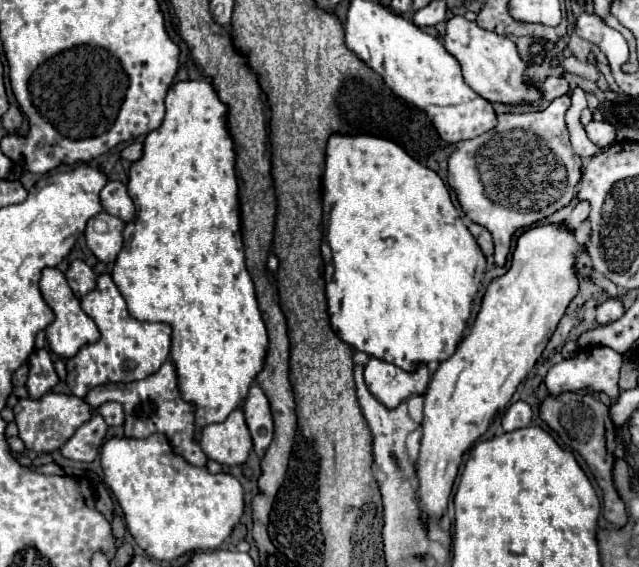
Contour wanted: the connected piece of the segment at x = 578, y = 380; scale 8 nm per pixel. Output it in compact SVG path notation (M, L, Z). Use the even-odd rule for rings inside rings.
M590 346L586 350L578 350L578 356L572 356L568 360L562 360L558 364L554 364L546 378L544 384L548 388L548 394L558 396L562 392L574 392L574 390L588 390L588 392L604 392L612 404L616 404L620 390L618 390L618 376L620 376L620 368L622 368L622 354L618 354L612 348L606 346Z

